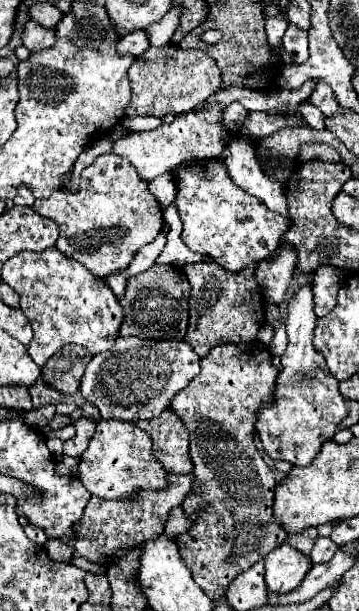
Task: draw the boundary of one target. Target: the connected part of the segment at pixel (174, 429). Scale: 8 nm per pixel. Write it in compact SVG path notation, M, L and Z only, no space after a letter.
M165 410L161 416L151 420L139 420L137 426L147 432L153 440L153 456L167 472L189 474L189 432L183 422L171 412Z

